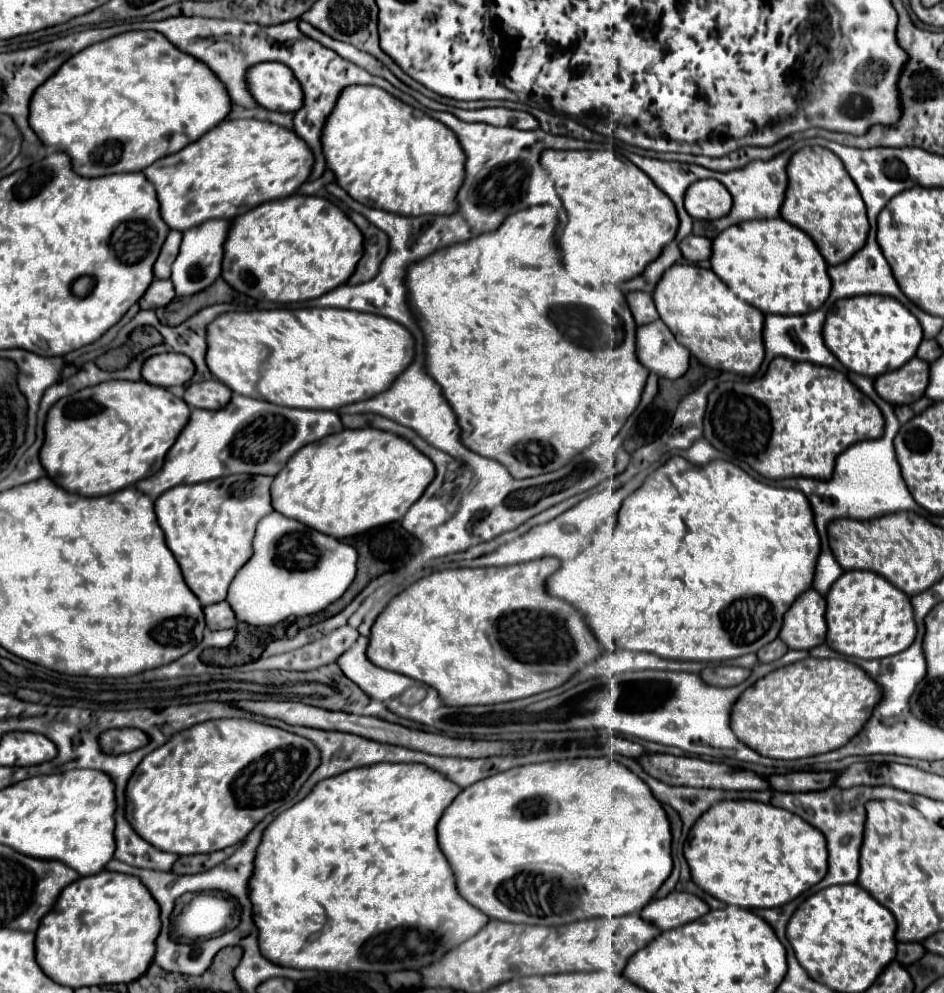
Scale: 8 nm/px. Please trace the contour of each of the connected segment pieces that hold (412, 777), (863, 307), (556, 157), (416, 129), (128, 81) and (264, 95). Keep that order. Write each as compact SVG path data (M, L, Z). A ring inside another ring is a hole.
M371 764L319 782L301 802L281 812L263 832L263 842L259 844L259 854L255 858L255 878L251 878L249 894L253 902L255 924L259 926L259 948L271 958L271 962L279 962L291 968L387 974L399 970L423 970L433 962L439 962L439 958L443 958L465 940L473 938L489 922L489 918L479 908L469 904L463 896L459 896L453 870L437 842L437 822L459 792L459 786L423 764Z
M865 294L843 298L833 304L825 320L823 338L827 348L843 362L845 368L877 378L885 372L901 368L915 356L923 340L923 328L919 320L893 296Z
M545 150L541 164L555 182L569 222L559 246L567 274L593 288L623 284L641 274L675 238L679 216L671 198L615 150Z
M349 86L343 92L343 98L335 106L335 114L331 114L331 122L327 122L327 130L323 130L323 152L327 158L327 166L335 172L337 184L357 202L369 208L383 208L387 212L395 212L401 216L423 216L423 214L453 214L457 210L457 192L465 180L465 152L457 140L457 136L435 118L427 116L423 110L417 110L399 98L393 98L389 92L379 90L377 86Z
M123 32L119 36L113 36L109 40L103 40L103 42L97 42L85 50L81 50L79 54L75 54L73 58L69 58L59 70L55 76L51 76L45 84L41 84L33 98L31 98L31 104L29 104L29 124L31 128L35 130L35 134L43 140L43 144L47 146L57 146L57 150L63 150L71 156L73 160L73 170L79 172L81 176L87 176L87 178L97 178L97 176L107 176L107 174L117 174L117 172L141 172L145 170L147 166L151 166L153 162L157 162L159 158L165 158L169 154L175 154L179 152L181 148L185 148L187 144L199 140L203 134L207 134L209 130L213 130L217 124L221 124L227 114L231 112L231 98L229 98L229 92L227 88L223 86L223 82L217 78L217 74L201 60L193 58L191 54L185 54L181 52L179 48L175 48L163 34L159 32Z
M261 62L247 72L253 98L267 110L297 112L303 106L303 90L293 72L281 62Z

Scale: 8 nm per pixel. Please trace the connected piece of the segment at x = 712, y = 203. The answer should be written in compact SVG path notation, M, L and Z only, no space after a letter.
M699 180L685 194L685 208L697 220L717 220L729 214L731 194L717 180Z

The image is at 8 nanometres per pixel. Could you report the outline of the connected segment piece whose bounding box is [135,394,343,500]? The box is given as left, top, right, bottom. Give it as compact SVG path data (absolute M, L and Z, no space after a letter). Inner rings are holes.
M233 394L231 402L221 410L193 408L187 426L167 452L163 468L135 486L149 498L157 500L163 492L179 484L197 484L229 474L275 476L299 448L341 430L343 424L335 412L285 408Z

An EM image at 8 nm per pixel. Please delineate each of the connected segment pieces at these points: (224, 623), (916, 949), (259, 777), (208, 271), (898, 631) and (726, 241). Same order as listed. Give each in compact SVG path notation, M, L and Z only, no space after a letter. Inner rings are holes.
M227 602L205 606L205 622L209 630L223 630L223 628L235 628L235 612Z
M899 942L897 944L897 962L903 966L909 966L913 962L917 962L919 958L923 958L925 954L925 946L923 944L913 944L913 942Z
M209 720L147 754L127 784L127 820L143 840L173 854L205 854L239 844L271 812L289 804L317 770L321 752L303 736L255 720Z
M207 220L187 232L183 232L183 242L177 260L171 268L171 282L175 284L175 292L179 296L193 296L205 288L209 288L221 274L223 262L223 244L229 234L229 220Z
M867 570L845 572L827 594L827 646L853 658L887 658L903 652L915 640L917 626L907 594L883 576Z
M751 220L723 230L713 240L711 256L713 272L745 302L759 308L765 314L807 314L823 306L831 292L831 278L827 274L827 262L821 256L817 244L799 228L787 220Z

